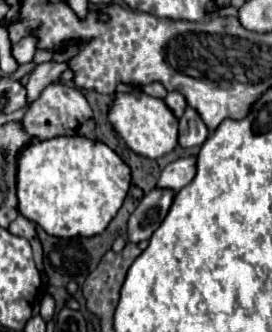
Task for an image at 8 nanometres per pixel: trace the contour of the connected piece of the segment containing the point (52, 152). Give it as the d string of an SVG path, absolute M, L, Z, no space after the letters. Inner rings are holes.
M84 136L38 140L18 158L18 210L56 238L92 238L106 230L122 208L132 174L106 144Z

